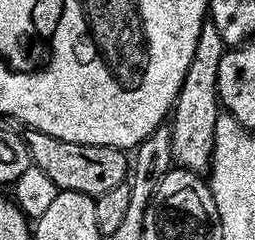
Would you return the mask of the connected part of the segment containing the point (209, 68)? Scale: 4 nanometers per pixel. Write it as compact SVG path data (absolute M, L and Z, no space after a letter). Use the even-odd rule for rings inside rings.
M207 19L200 27L200 39L196 39L196 51L192 51L192 63L188 63L184 83L178 92L178 100L174 102L172 120L169 122L172 131L173 164L189 169L192 173L201 174L210 167L216 119L220 112L218 68L227 48L224 39L220 39L220 31L216 31L216 27Z

